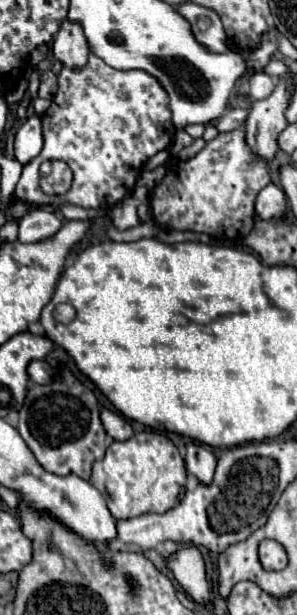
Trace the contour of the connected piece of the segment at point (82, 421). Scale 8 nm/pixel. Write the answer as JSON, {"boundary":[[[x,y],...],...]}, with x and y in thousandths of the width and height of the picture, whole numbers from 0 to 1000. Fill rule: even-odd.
{"boundary":[[[205,602],[199,615],[178,624],[158,624],[158,628],[118,624],[98,631],[84,660],[64,670],[57,699],[152,764],[199,771],[199,774],[259,771],[266,777],[300,780],[306,777],[306,754],[327,745],[347,745],[354,732],[360,732],[360,706],[354,706],[347,689],[340,689],[333,670],[340,670],[340,663],[333,663],[320,641],[293,628],[279,628],[232,602]]]}

